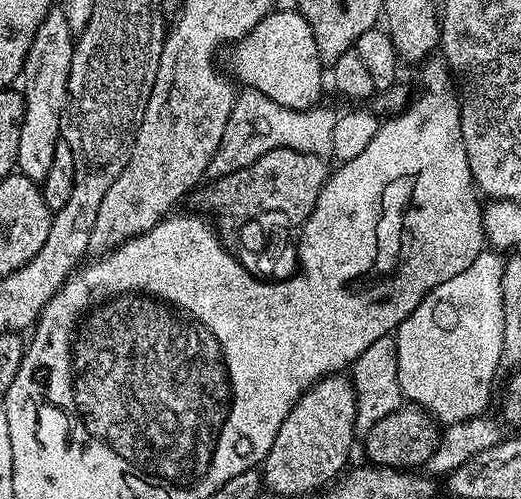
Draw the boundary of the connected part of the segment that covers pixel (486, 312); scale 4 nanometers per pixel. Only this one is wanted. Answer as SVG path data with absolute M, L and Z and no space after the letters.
M497 250L482 251L464 273L456 273L444 285L436 285L436 289L429 291L397 329L394 344L402 398L434 416L439 424L464 422L487 414L494 374L500 371L498 362L504 341L504 305L500 293L503 262Z

